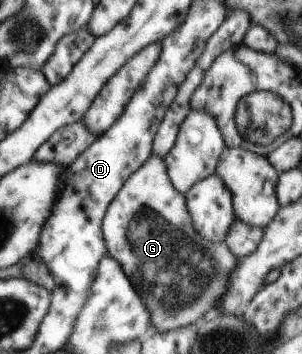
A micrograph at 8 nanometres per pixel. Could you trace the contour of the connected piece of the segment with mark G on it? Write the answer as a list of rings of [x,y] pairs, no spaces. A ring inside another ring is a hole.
[[[153,153],[143,163],[143,167],[139,167],[139,171],[131,175],[131,183],[127,183],[127,187],[123,187],[123,191],[118,193],[119,199],[115,199],[111,205],[104,223],[109,255],[122,265],[124,271],[127,269],[127,277],[133,281],[135,287],[139,287],[139,291],[143,291],[140,296],[152,313],[152,325],[157,327],[157,332],[191,326],[212,316],[217,311],[216,301],[226,288],[226,280],[239,260],[230,253],[224,241],[207,244],[194,231],[193,220],[190,213],[187,213],[185,197],[174,187],[165,159]]]

